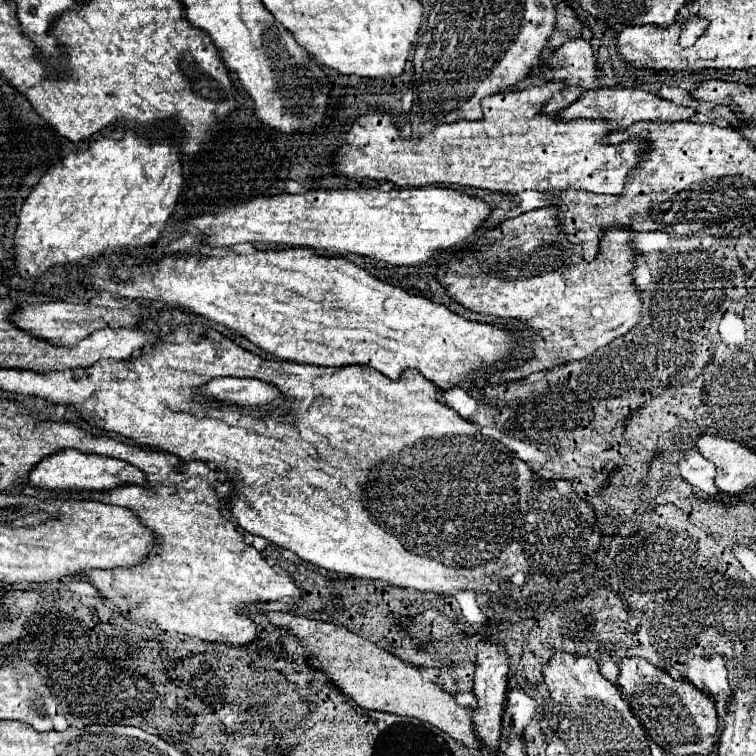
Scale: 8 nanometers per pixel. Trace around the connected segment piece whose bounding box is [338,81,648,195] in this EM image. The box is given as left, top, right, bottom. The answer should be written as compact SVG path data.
M548 81L542 87L528 87L522 91L504 91L504 93L496 93L490 95L486 99L482 99L482 111L484 111L484 119L480 121L456 121L450 125L438 125L432 133L426 133L422 137L402 137L400 131L394 127L394 123L390 121L390 115L386 113L368 113L362 115L358 119L358 123L352 125L346 143L340 147L338 151L338 171L350 179L362 179L362 177L370 177L370 179L378 179L378 181L392 181L396 187L428 187L428 185L462 185L462 187L478 187L478 189L490 189L490 191L506 191L506 193L520 193L526 189L534 189L534 191L568 191L568 189L576 189L576 191L590 191L590 193L610 193L610 195L622 195L624 193L624 185L626 185L626 177L628 173L638 165L638 161L642 161L642 157L646 157L648 153L648 141L624 141L622 145L606 145L604 137L610 135L610 123L606 121L590 121L590 119L574 119L574 121L562 121L556 115L548 115L544 113L546 103L556 95L562 93L564 85L562 81Z

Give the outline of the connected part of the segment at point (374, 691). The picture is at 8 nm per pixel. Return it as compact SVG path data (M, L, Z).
M268 613L266 617L272 625L284 627L294 637L298 637L300 643L308 649L308 663L316 669L324 669L326 675L342 689L342 693L352 697L360 707L416 717L424 723L436 725L470 749L482 747L480 739L476 737L476 727L472 723L474 709L458 705L456 697L446 693L442 685L434 681L424 681L414 665L408 665L400 657L392 655L390 651L374 645L364 637L358 637L346 627L314 621L308 617L296 617L290 613Z

